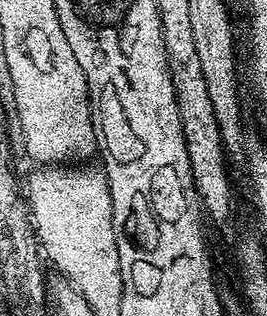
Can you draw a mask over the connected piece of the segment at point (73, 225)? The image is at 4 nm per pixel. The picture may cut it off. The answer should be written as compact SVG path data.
M42 165L34 169L38 171L30 175L28 204L45 258L54 262L55 269L62 274L59 276L65 277L70 286L89 296L93 275L98 275L102 283L116 279L112 197L101 170L85 171L70 166L74 165Z

